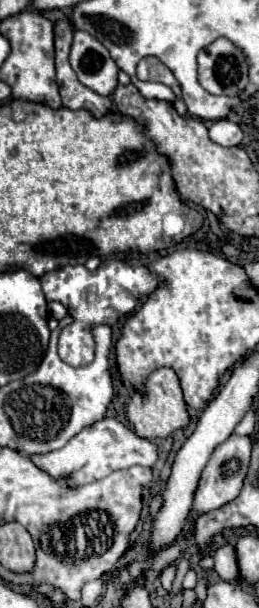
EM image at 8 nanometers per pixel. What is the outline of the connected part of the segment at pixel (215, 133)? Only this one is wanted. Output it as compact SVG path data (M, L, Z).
M218 119L216 123L212 123L208 133L210 133L210 139L222 147L234 147L234 145L240 145L242 141L242 129L228 119Z

